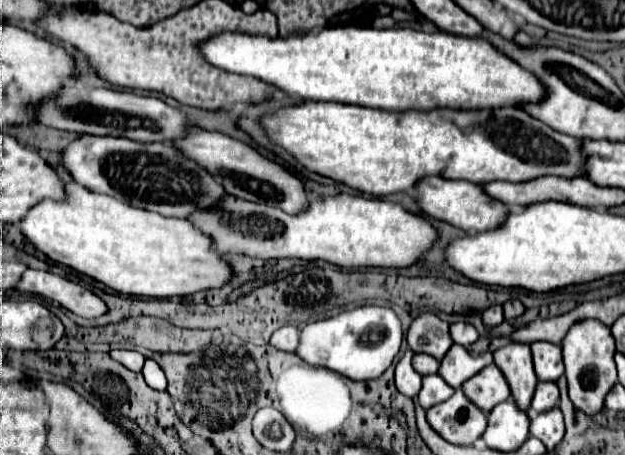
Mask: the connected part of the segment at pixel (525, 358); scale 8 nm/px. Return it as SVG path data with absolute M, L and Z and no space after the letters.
M509 343L507 347L497 349L493 355L495 365L503 369L503 375L509 381L511 397L527 411L537 385L529 343Z

